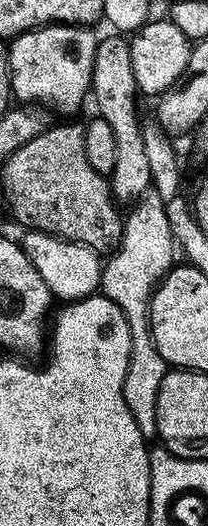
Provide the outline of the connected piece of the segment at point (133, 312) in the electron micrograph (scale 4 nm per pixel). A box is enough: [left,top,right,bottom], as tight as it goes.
[99,187,176,439]

